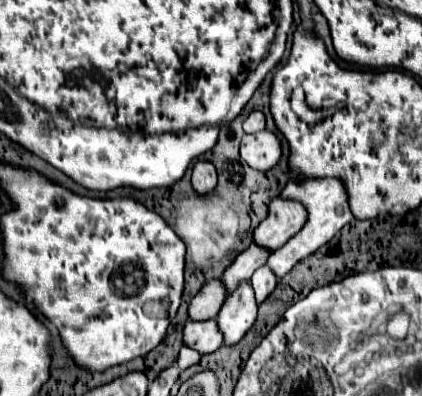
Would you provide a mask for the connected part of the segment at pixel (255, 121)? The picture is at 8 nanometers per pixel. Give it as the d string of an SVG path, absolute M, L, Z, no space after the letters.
M260 110L250 112L250 116L244 120L244 132L260 132L266 128L266 116Z

